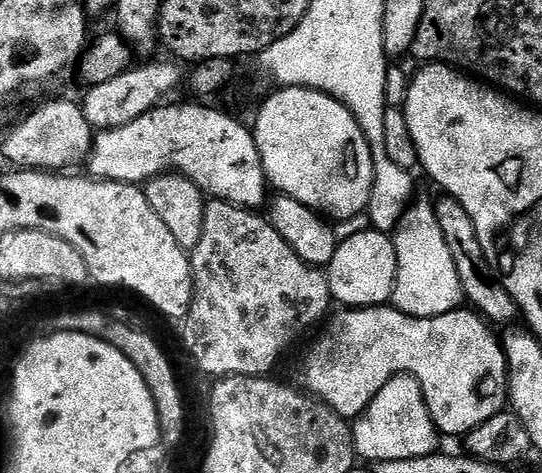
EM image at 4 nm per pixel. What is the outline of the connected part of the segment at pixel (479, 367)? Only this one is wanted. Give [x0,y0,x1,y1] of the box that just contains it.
[302,306,509,437]

